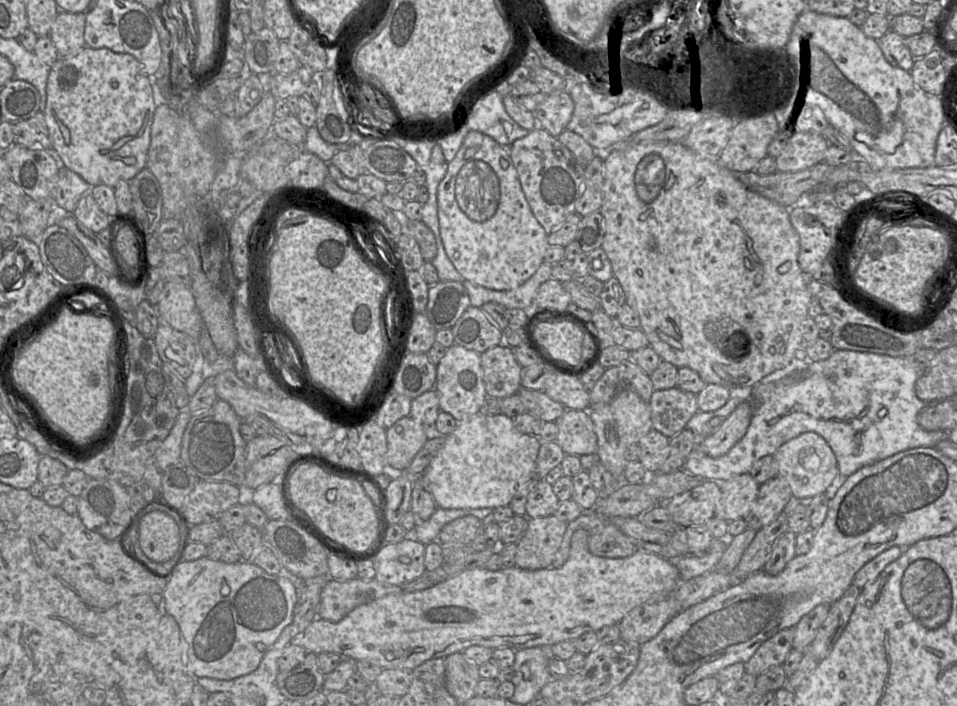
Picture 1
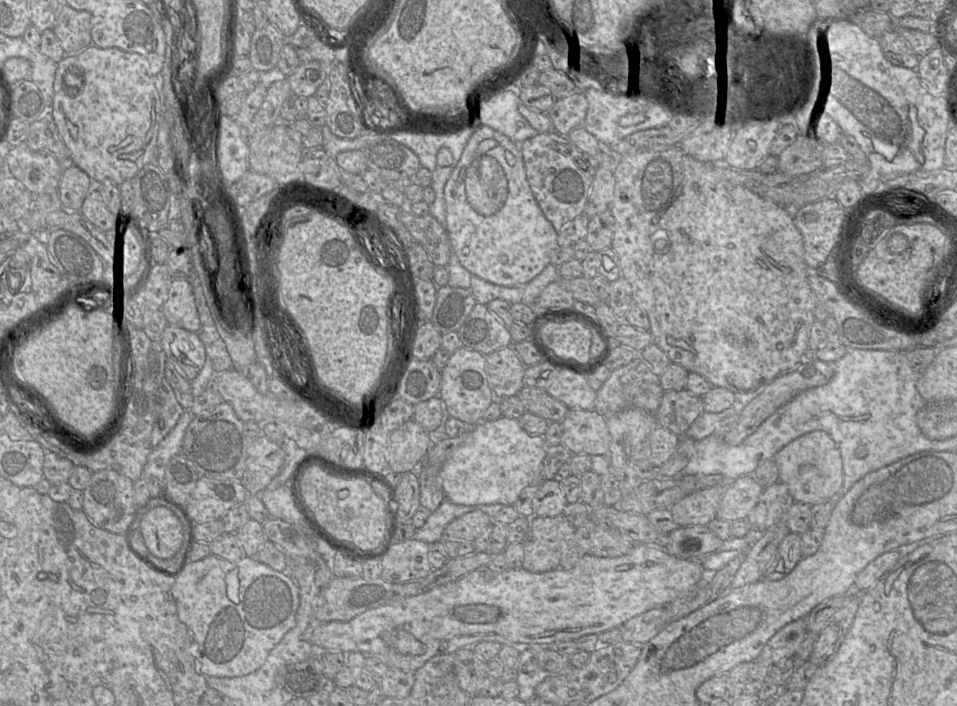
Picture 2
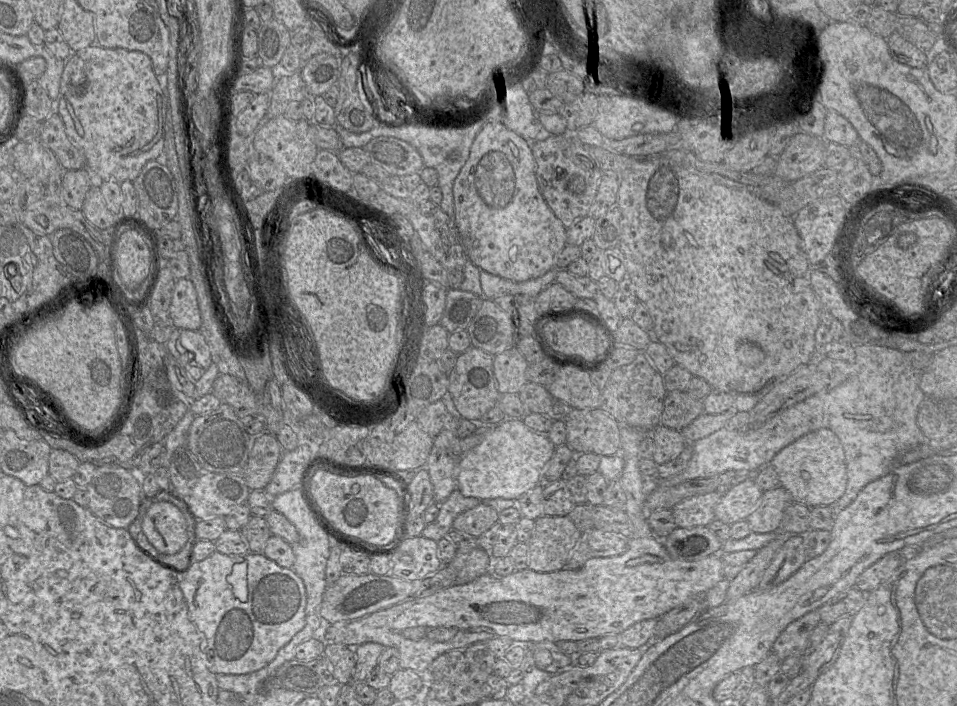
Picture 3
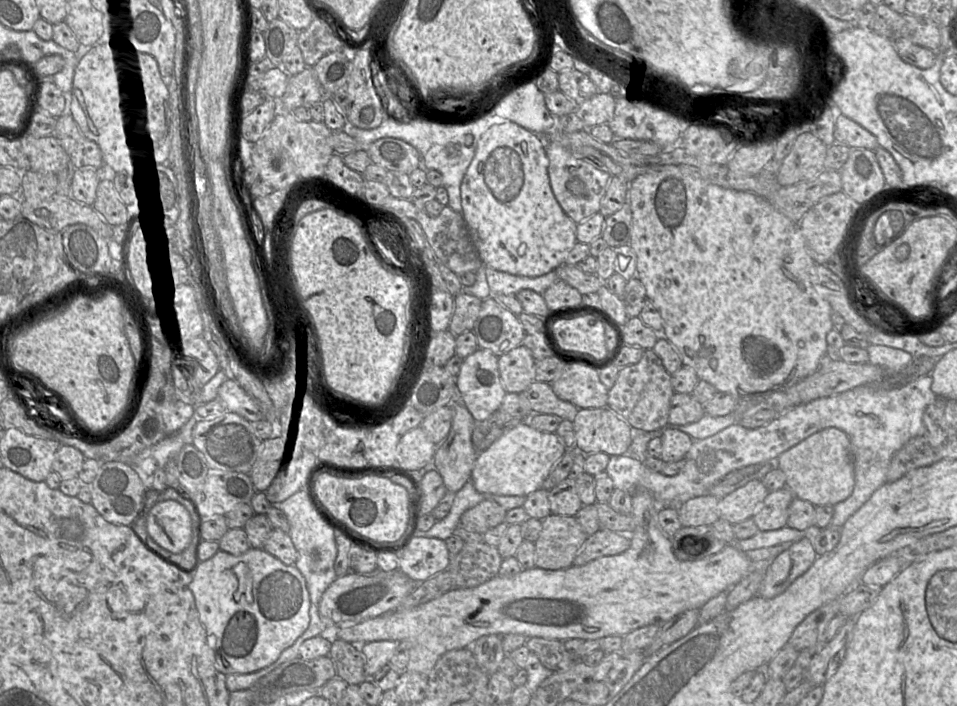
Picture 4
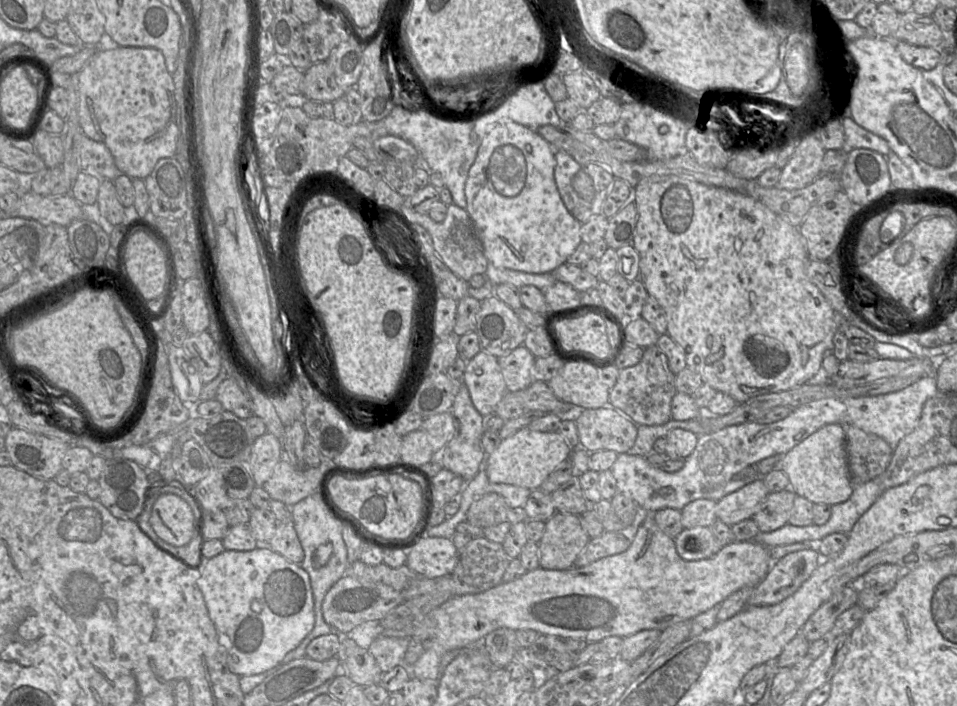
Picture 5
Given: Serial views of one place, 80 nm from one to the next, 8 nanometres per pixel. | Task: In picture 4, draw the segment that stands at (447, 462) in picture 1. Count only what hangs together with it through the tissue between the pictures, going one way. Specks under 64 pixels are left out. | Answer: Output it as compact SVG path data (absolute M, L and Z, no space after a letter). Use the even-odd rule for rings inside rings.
M526 422L520 423L478 453L470 481L481 493L526 497L542 488L543 482L567 450L556 433L542 432Z

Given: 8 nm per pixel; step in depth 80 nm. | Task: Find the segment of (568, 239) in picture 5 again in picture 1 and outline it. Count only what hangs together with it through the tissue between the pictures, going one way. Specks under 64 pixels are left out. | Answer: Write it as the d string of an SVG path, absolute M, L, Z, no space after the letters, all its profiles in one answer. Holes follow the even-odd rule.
M470 131L464 138L453 160L448 164L447 172L438 185L437 190L437 209L441 241L445 253L456 270L467 281L492 290L511 290L517 288L528 280L539 268L544 260L544 253L549 247L547 243L547 234L543 227L534 217L526 198L521 189L516 169L510 157L510 146L498 144L491 137L478 132Z

